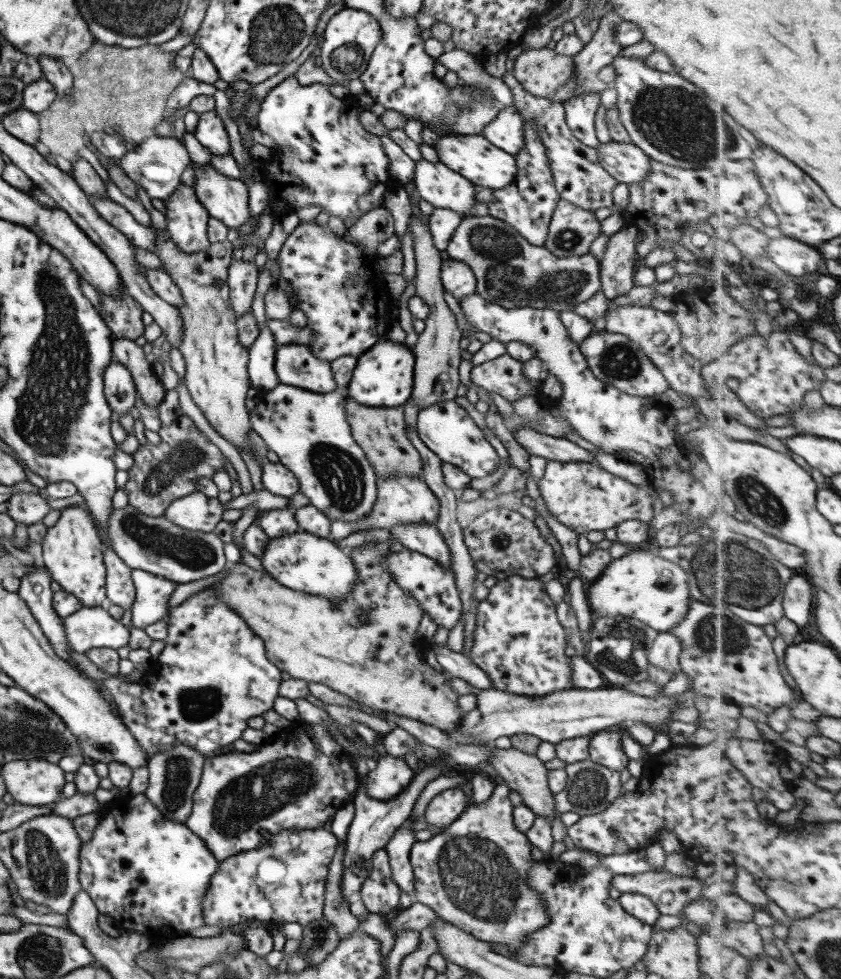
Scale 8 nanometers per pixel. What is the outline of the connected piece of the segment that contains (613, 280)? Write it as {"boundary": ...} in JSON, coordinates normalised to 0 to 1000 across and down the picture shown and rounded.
{"boundary":[[[743,232],[740,237],[725,240],[715,264],[715,296],[721,304],[740,302],[755,292],[753,281],[760,271],[756,241],[751,241]]]}

